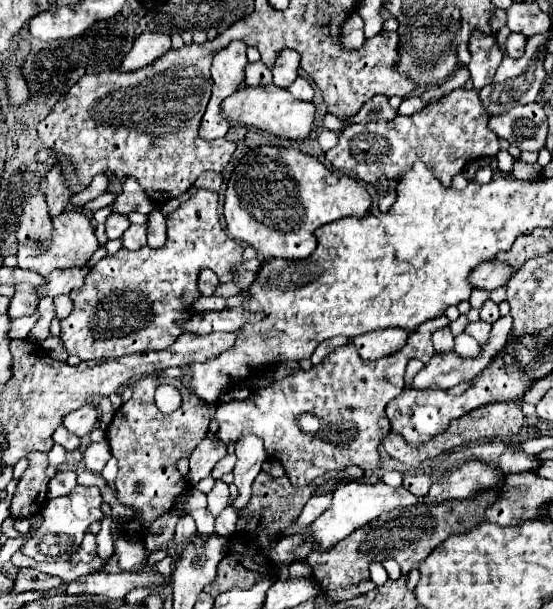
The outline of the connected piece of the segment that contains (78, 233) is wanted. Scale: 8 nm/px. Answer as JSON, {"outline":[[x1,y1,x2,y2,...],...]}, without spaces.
{"outline":[[67,209,67,211,63,211,63,215,53,217,51,223,53,223,51,245,47,245,47,247,43,247,43,245,33,245,33,247,19,245,17,259,19,259,21,269,37,271,41,277,47,277,53,269,59,269,59,267,73,267,73,265,81,267,81,265,85,265,91,259,91,255,95,253,95,249,99,247,99,241,95,237,95,231,93,231,89,217,83,215,79,209]]}

